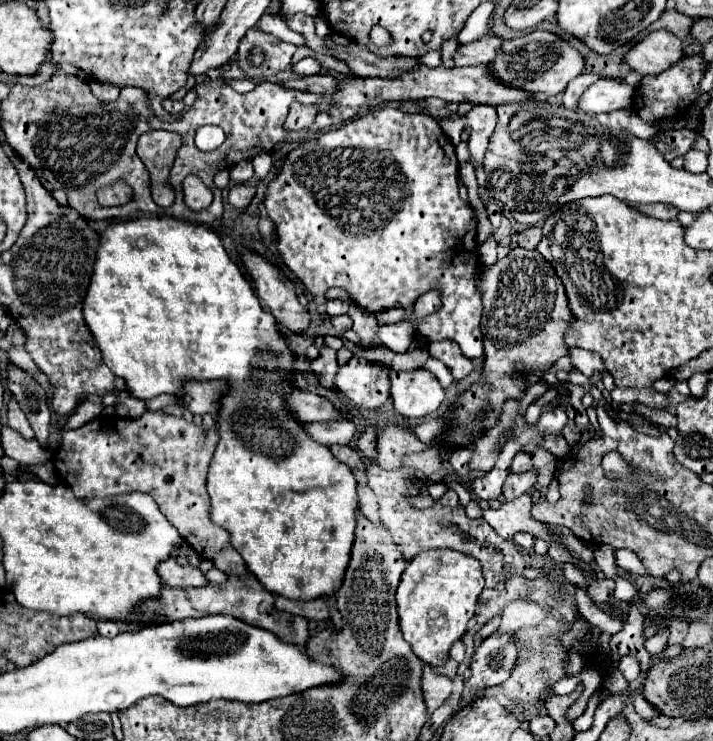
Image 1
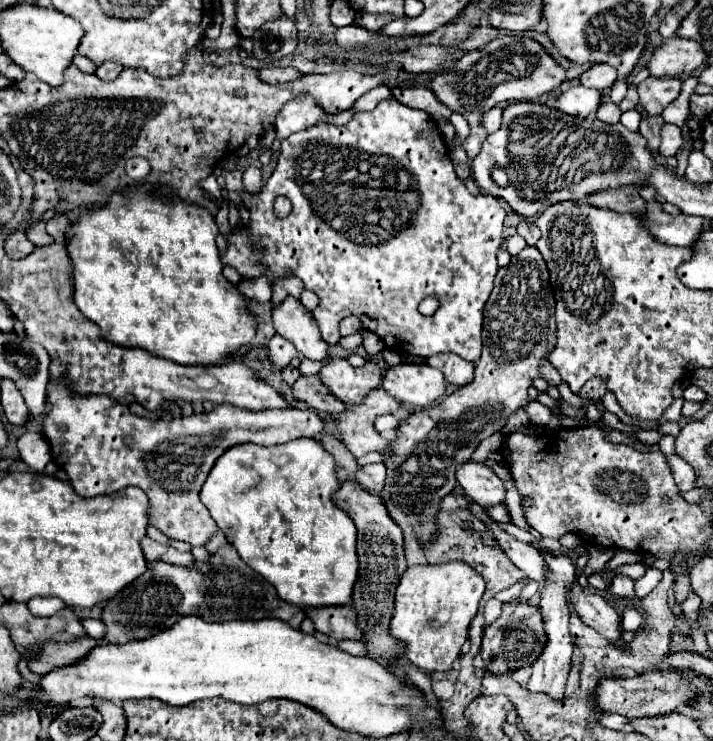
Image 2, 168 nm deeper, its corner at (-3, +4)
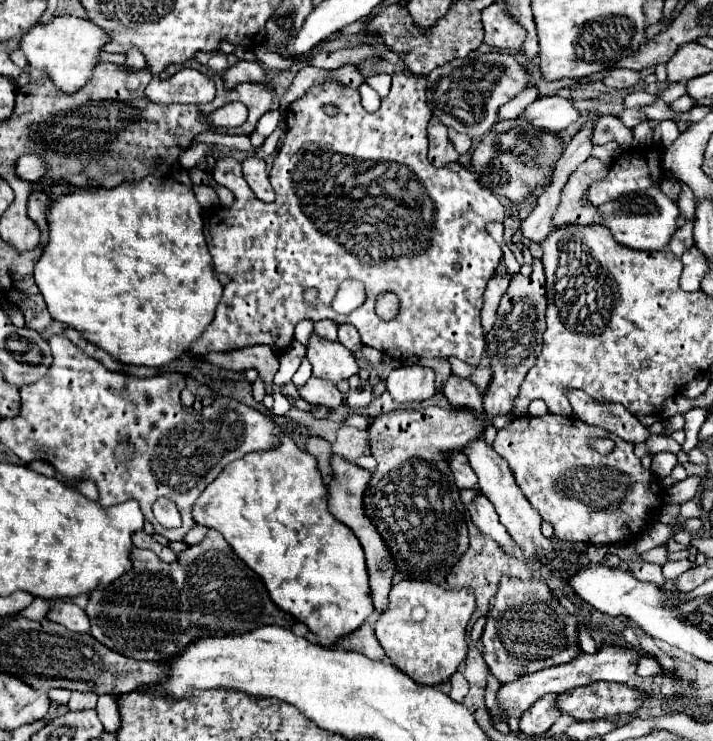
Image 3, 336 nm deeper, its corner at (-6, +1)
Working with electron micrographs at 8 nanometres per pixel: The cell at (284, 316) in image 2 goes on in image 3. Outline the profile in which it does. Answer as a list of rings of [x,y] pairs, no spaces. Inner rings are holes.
[[[315,331],[311,333],[307,343],[307,359],[313,365],[315,377],[329,379],[333,383],[349,379],[359,371],[359,365],[349,349],[339,343],[329,343],[327,339],[321,339]]]

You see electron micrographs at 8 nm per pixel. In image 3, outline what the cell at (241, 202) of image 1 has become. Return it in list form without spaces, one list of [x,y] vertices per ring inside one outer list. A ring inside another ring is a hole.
[[[259,157],[245,159],[243,161],[243,177],[261,201],[273,201],[275,199],[275,193],[271,189],[269,175],[267,175],[263,159],[259,159]]]

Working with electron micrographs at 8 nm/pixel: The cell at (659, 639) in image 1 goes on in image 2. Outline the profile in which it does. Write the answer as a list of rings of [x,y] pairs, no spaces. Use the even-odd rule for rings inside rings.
[[[679,575],[674,580],[675,583],[675,598],[676,600],[684,600],[690,591],[689,575]]]

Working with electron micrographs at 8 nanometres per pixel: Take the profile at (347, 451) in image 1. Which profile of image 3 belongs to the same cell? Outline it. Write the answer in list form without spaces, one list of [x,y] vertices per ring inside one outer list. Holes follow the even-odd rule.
[[[313,435],[313,437],[307,439],[305,449],[317,459],[319,471],[321,471],[321,475],[323,475],[323,481],[325,481],[325,485],[329,485],[329,483],[331,483],[331,477],[333,477],[333,469],[331,469],[333,445],[327,443],[327,439],[321,439],[321,437]]]

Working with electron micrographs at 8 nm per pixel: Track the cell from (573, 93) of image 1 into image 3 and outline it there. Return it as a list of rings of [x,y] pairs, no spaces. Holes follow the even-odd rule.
[[[611,69],[607,71],[603,83],[611,89],[631,89],[641,81],[637,71],[629,71],[629,69]]]

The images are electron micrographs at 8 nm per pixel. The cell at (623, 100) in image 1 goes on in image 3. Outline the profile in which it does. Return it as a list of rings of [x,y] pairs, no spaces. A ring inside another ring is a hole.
[[[537,97],[525,111],[523,119],[547,131],[563,131],[581,117],[579,109],[563,97]]]

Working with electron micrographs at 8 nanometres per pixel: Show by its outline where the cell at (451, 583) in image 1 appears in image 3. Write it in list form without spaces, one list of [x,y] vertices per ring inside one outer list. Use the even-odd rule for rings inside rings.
[[[405,579],[393,585],[389,609],[379,617],[375,635],[395,667],[421,685],[449,681],[467,657],[467,623],[475,613],[475,593],[471,589],[449,589],[431,581]]]

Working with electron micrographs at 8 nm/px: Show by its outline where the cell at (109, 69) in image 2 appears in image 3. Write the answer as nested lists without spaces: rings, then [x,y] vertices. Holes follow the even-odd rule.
[[[131,49],[131,51],[127,53],[127,59],[125,59],[125,63],[121,65],[121,69],[127,69],[127,73],[135,73],[135,71],[139,71],[139,69],[145,69],[145,65],[147,65],[145,57],[143,57],[139,51]]]

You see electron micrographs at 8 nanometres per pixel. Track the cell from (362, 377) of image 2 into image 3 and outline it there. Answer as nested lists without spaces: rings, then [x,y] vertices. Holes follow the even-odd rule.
[[[311,377],[301,389],[299,395],[315,405],[325,405],[329,409],[335,409],[343,403],[343,395],[337,389],[337,385],[331,385],[331,381],[319,381],[317,377]]]

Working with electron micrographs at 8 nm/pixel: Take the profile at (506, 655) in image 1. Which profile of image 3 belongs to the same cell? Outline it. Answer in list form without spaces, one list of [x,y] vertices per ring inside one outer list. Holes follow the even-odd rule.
[[[503,577],[499,591],[491,601],[483,631],[483,657],[491,673],[501,681],[513,681],[521,675],[535,673],[545,667],[569,663],[577,657],[577,623],[579,619],[567,613],[559,601],[551,597],[547,583],[539,579],[511,579]]]

